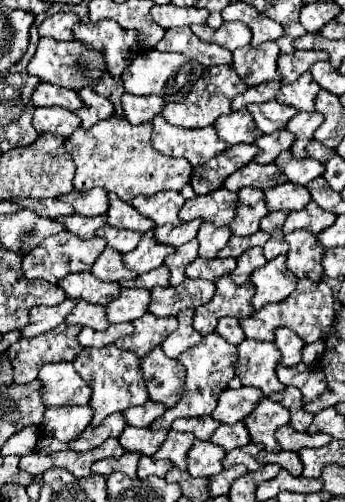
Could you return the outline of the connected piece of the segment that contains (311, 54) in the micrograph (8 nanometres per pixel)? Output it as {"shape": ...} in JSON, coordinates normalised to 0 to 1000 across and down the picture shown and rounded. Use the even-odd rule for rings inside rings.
{"shape":[[[852,102],[846,110],[812,110],[806,114],[806,145],[817,161],[846,165],[875,145],[887,145],[916,122],[945,122],[945,102]]]}

